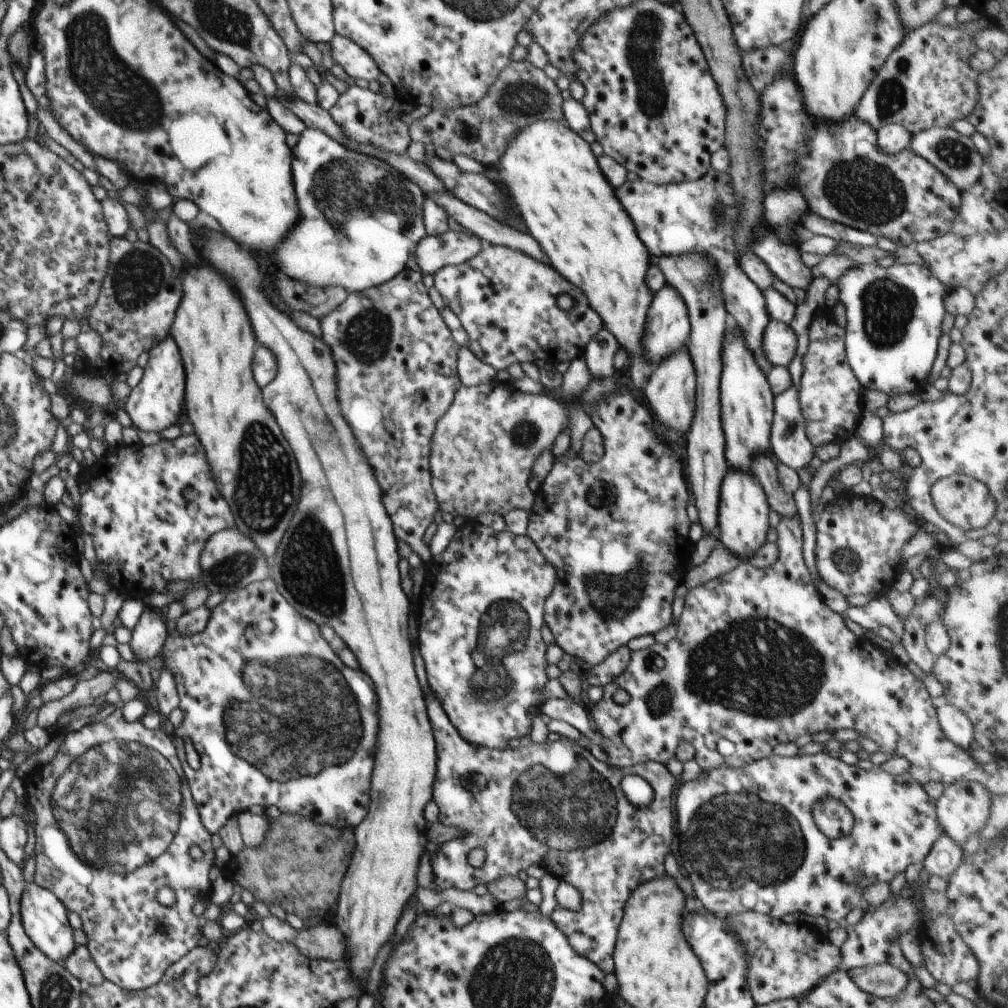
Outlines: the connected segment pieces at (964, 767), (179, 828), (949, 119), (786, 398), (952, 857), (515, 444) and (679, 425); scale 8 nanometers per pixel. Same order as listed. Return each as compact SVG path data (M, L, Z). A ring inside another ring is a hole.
M782 516L776 530L778 532L776 544L779 548L779 555L772 566L756 568L748 562L741 562L736 568L722 576L690 589L685 598L685 607L677 623L676 638L666 644L655 642L648 648L632 652L626 670L611 683L603 686L603 697L596 704L587 705L592 725L603 739L599 745L608 756L606 764L614 769L624 769L652 761L666 765L668 760L676 757L676 749L680 741L688 741L695 748L694 759L703 771L718 767L742 768L758 759L770 757L770 754L773 754L772 748L782 742L794 741L798 738L798 732L802 736L802 734L816 734L820 730L835 732L846 728L846 730L854 729L863 736L871 738L880 744L882 752L906 758L910 762L909 773L922 786L927 782L934 781L947 787L948 784L954 784L958 780L962 780L964 776L968 776L972 770L976 770L976 760L970 755L968 749L958 746L944 734L937 719L937 710L932 705L932 698L923 682L916 678L906 668L906 664L902 664L894 654L872 646L870 641L865 638L856 637L846 627L842 616L831 611L830 607L824 603L824 598L813 583L813 576L804 560L803 532L799 516L794 519ZM616 690L626 690L630 696L626 704L616 703L612 699ZM722 737L736 744L738 750L733 755L722 756L718 752L718 742L722 740Z
M116 709L104 720L94 721L89 725L83 725L81 730L70 730L61 728L58 734L65 734L64 740L52 758L45 765L40 765L37 769L31 771L26 776L27 782L36 782L37 788L28 788L28 797L32 812L36 817L35 833L35 876L34 883L42 888L51 890L63 903L66 908L72 912L77 912L82 919L82 930L86 933L88 950L102 971L106 981L112 981L119 987L129 991L141 991L160 982L163 974L169 966L178 962L183 956L186 956L193 948L198 947L204 942L204 936L201 934L201 926L198 917L194 915L192 907L202 899L207 899L211 893L211 882L208 874L214 865L214 847L212 847L211 832L205 829L202 824L199 810L192 791L190 790L187 778L182 771L182 764L178 759L176 747L172 740L166 735L162 728L148 729L144 727L142 721L128 722L122 714L122 709ZM116 826L122 828L122 834L116 834ZM114 831L116 837L110 838L110 832ZM198 846L204 853L200 860L195 860L190 856L190 848ZM163 886L170 886L176 893L176 902L174 906L164 907L156 900L156 892Z
M930 21L905 32L902 42L888 55L874 80L863 94L855 110L855 116L877 131L887 123L899 124L913 136L917 132L934 127L950 127L952 122L968 118L979 98L979 72L969 63L980 49L970 27L947 27L938 21Z
M792 385L782 394L774 396L770 454L776 462L798 471L808 467L815 456L815 446L806 432L807 420L799 403L799 390Z
M943 832L936 839L928 856L923 860L922 878L926 879L928 876L936 875L948 879L965 859L967 859L967 856L962 853L961 844L958 844L949 834Z
M498 380L490 381L488 384L473 386L473 387L460 387L455 394L454 400L446 414L438 421L436 430L432 435L431 440L431 453L429 458L429 468L431 470L432 486L434 494L439 504L439 508L444 512L450 512L455 518L456 516L463 516L467 522L476 521L476 517L484 512L500 514L504 516L511 510L522 509L526 512L532 511L535 501L535 493L530 490L528 486L529 478L536 460L536 457L545 449L552 448L556 440L556 436L562 432L562 429L569 426L569 412L568 409L554 397L546 395L544 392L538 394L523 393L513 386L513 383L502 382Z
M682 348L682 350L676 350L676 354L672 352L668 358L664 358L656 366L656 370L648 378L641 396L655 420L659 420L664 425L670 426L670 428L676 428L680 432L686 432L692 424L694 408L696 408L694 388L696 388L696 370L694 370L694 364L690 360L688 350Z

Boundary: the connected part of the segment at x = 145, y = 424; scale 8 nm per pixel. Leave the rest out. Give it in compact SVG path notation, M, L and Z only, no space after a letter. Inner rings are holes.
M172 336L149 350L149 360L140 383L135 386L125 399L125 411L129 414L136 430L157 432L178 424L185 401L185 368L182 366L181 352Z

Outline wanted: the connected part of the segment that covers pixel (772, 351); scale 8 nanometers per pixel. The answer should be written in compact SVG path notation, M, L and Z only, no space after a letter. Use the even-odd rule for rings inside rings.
M771 320L764 333L763 349L773 366L787 367L796 356L795 330L788 323Z

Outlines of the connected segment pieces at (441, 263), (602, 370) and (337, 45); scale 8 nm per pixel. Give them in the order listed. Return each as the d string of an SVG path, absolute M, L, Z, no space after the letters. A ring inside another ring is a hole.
M460 226L441 235L426 235L415 248L414 262L421 272L434 274L442 267L457 265L474 258L484 242Z
M600 330L592 337L585 348L582 358L586 361L589 373L594 379L605 379L618 376L613 365L614 354L620 346L608 330Z
M336 33L328 44L335 64L340 64L348 76L370 82L382 75L374 59L352 39Z

